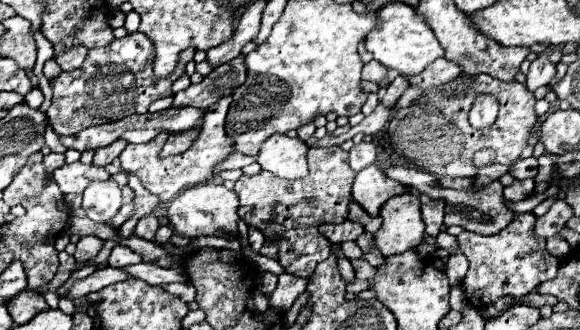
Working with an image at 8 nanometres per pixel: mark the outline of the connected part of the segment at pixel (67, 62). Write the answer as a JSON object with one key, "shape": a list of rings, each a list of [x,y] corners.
{"shape":[[[72,47],[72,49],[64,51],[64,53],[60,53],[56,57],[56,63],[62,67],[62,71],[74,71],[84,63],[86,53],[88,53],[86,47]]]}

